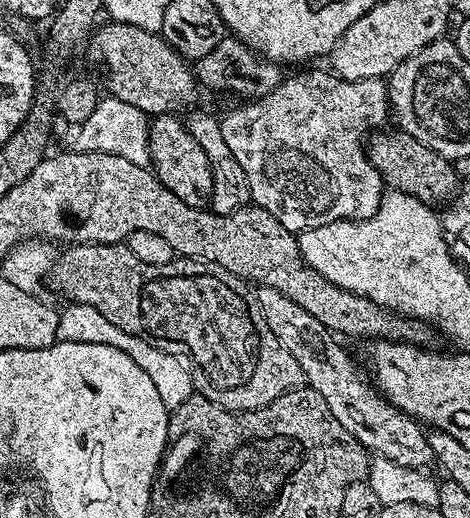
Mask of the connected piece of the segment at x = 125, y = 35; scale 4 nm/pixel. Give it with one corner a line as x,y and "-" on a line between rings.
107,20
99,24
88,42
88,49
106,68
109,96
124,99
132,107
140,107
148,115
179,112
178,105
186,105
200,86
191,62
180,56
158,33
149,33
128,23

